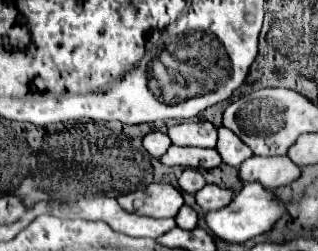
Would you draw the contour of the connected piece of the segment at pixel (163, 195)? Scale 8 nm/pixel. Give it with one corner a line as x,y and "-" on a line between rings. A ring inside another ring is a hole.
149,184
145,190
117,196
123,210
151,216
151,218
173,218
183,206
183,194
171,184

